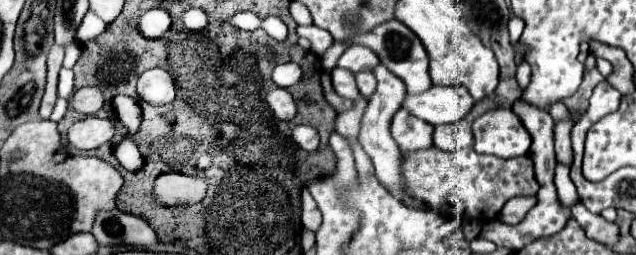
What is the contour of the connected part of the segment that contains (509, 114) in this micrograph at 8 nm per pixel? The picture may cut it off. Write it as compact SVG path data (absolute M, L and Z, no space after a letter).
M495 108L475 118L473 150L499 158L515 158L529 152L531 136L511 108Z

